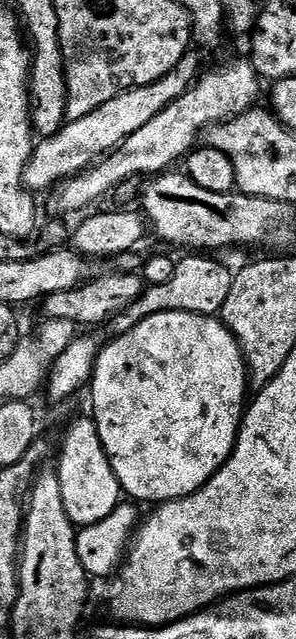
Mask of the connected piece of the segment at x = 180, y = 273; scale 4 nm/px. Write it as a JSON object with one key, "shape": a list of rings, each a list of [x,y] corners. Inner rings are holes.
{"shape":[[[190,256],[181,259],[170,280],[155,286],[147,285],[137,300],[123,314],[113,319],[112,327],[115,335],[126,334],[136,324],[143,322],[148,316],[156,316],[164,312],[188,312],[189,314],[221,315],[224,300],[228,300],[228,292],[232,292],[234,274],[222,261],[214,256]]]}

